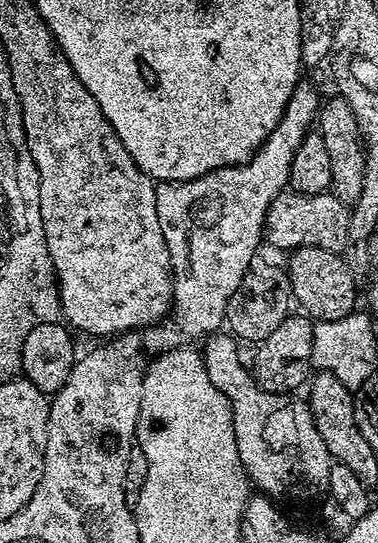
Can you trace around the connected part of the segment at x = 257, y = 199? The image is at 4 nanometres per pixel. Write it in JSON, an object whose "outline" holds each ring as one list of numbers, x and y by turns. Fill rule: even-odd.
{"outline":[[299,83,288,99,280,123,276,123,272,135,268,135,266,142,247,161,243,161,241,165,226,165,222,169,214,169,191,181,160,181,155,184,156,216,160,219,160,231,168,247,174,279,172,317,178,321,163,319,145,330,146,349,150,355,181,349,193,342,190,341,193,337,201,338,204,334,223,328,229,300,240,287,249,265,259,256,258,244,263,244,264,241,270,204,289,186,292,159,300,143,304,143,306,134,311,132,319,115,319,108,317,91,306,83]]}

